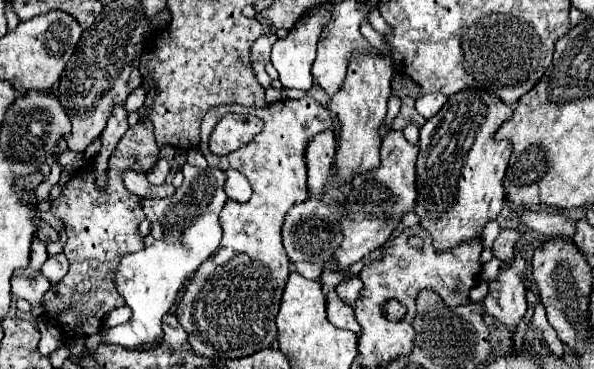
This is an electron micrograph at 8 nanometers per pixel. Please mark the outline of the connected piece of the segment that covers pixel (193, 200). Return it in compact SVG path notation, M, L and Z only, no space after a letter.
M182 164L184 182L170 198L142 198L140 206L146 218L160 218L164 240L156 240L142 250L128 254L120 260L114 274L114 284L126 304L132 308L134 316L128 324L104 328L102 342L120 345L133 350L154 348L162 342L162 316L174 304L184 280L196 272L196 268L216 252L222 230L218 224L218 214L222 212L228 196L224 192L226 174L220 168L198 168L192 164Z

